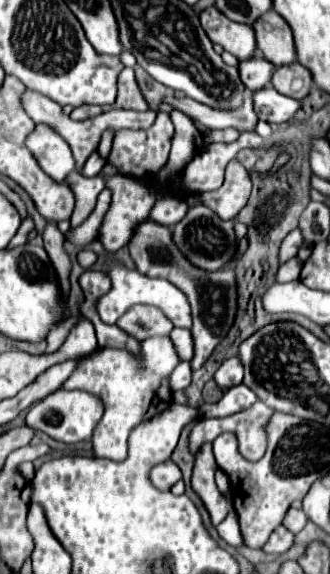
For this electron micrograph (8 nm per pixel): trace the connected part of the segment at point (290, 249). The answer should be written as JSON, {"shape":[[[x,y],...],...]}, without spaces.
{"shape":[[[294,229],[294,231],[282,241],[280,253],[278,253],[278,261],[280,261],[280,263],[286,263],[288,259],[296,257],[300,245],[302,245],[302,233],[300,233],[300,229]]]}

